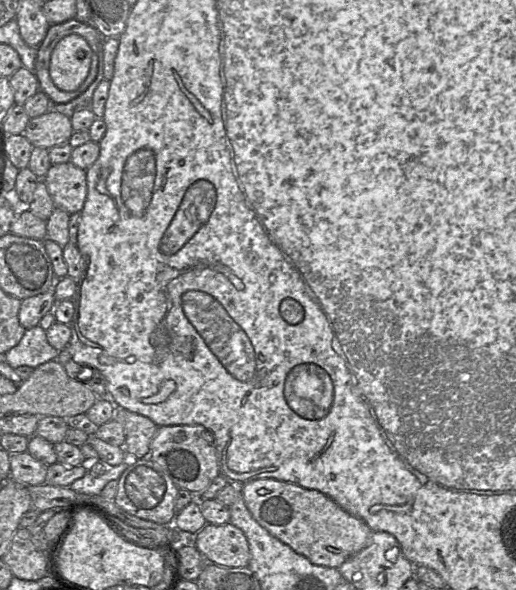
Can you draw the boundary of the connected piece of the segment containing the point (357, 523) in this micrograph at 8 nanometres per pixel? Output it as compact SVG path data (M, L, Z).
M272 478L257 479L242 486L242 496L250 513L261 526L315 565L338 569L349 557L369 544L373 533L363 520L340 507L322 492L306 489L294 483Z

